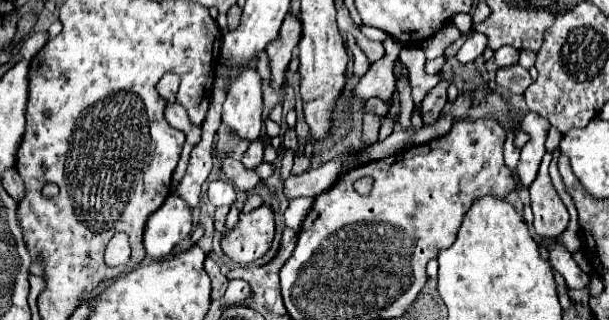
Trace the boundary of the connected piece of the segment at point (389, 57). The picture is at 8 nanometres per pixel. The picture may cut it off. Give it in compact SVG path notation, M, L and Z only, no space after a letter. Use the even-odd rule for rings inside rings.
M385 39L385 55L371 65L371 69L361 77L357 93L359 97L371 99L377 97L381 101L389 101L395 91L395 61L399 59L399 51L403 49L395 39Z

